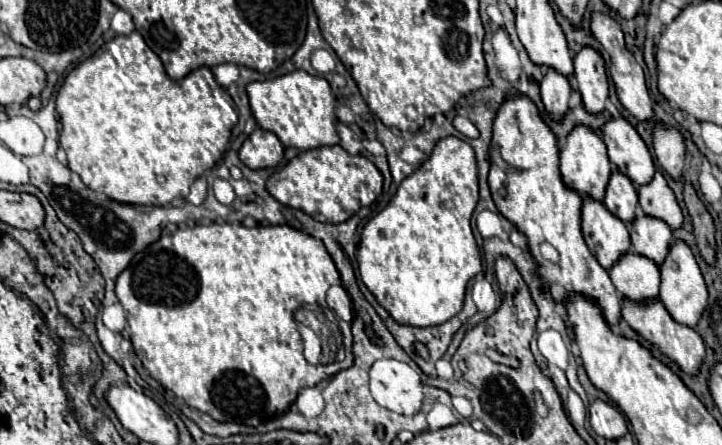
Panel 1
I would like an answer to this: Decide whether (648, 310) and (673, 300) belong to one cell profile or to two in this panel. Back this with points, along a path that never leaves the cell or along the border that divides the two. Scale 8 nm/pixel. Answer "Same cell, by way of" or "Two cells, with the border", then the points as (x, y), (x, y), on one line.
Two cells, with the border (658, 298), (661, 299), (663, 305), (665, 305), (675, 321), (696, 328)

